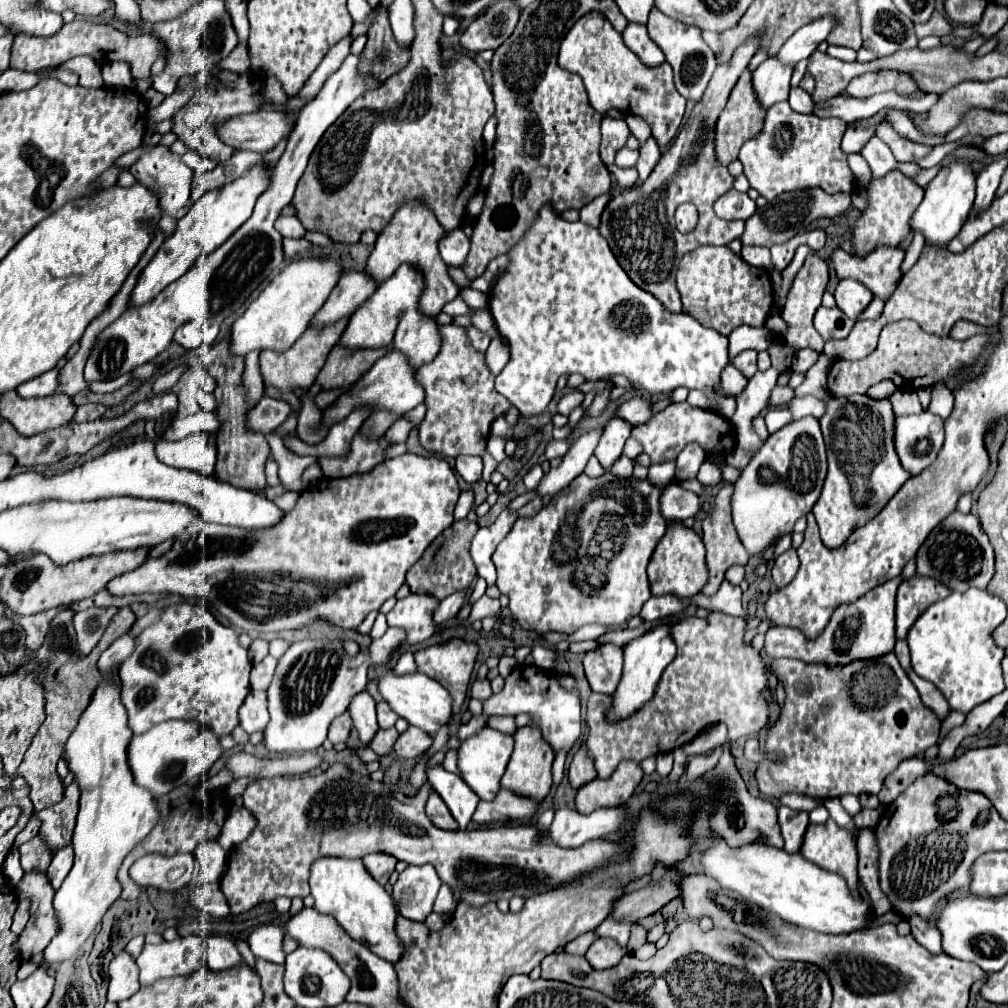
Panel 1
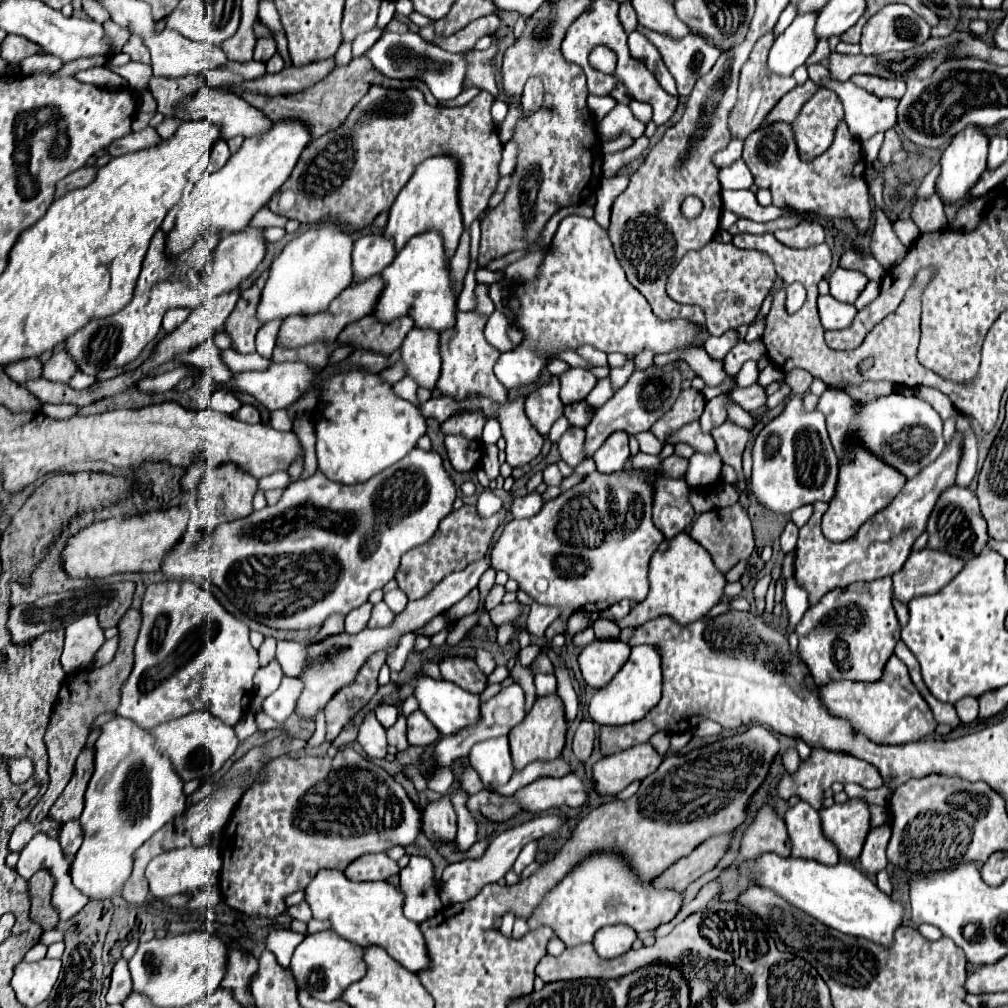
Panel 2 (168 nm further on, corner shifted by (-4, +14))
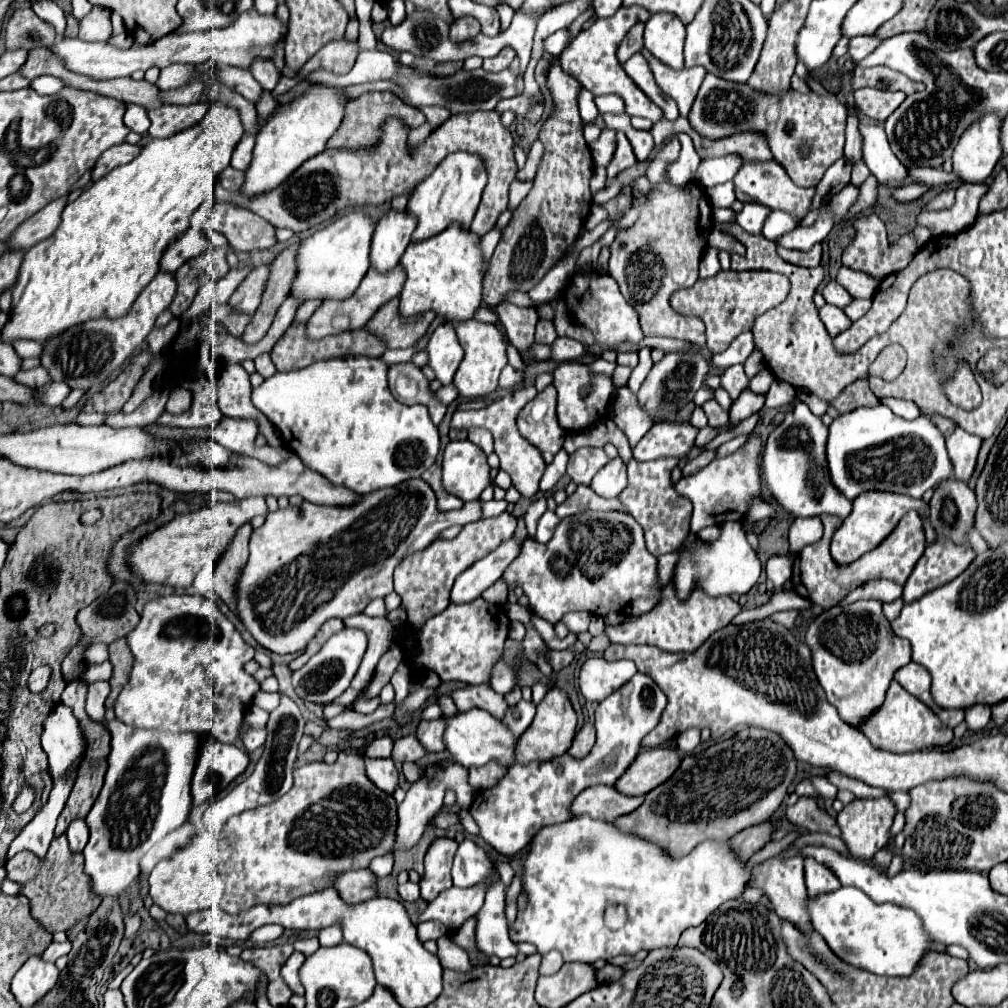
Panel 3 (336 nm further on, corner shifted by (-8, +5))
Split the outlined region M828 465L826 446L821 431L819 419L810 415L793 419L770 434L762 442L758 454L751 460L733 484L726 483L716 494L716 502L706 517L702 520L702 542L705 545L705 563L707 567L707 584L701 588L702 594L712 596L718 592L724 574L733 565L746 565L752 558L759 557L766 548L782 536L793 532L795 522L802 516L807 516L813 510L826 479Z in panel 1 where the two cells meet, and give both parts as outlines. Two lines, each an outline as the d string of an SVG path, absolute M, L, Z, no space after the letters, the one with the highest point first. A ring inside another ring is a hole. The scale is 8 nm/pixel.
M810 415L793 419L762 442L758 454L733 483L731 515L744 549L754 558L782 536L793 532L795 522L813 510L826 479L826 446L819 419Z
M726 483L716 494L716 502L706 517L702 520L702 542L705 545L705 563L707 567L707 584L701 588L702 594L712 596L718 592L724 574L733 565L746 565L750 560L750 555L740 542L740 537L734 527L731 515L731 494L733 494L733 484Z

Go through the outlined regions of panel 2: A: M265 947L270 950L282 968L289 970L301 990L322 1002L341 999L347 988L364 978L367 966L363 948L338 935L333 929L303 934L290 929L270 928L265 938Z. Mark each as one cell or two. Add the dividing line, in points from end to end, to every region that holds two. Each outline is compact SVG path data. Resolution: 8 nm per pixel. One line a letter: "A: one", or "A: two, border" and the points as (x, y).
A: two, border (304, 937), (292, 953), (289, 969)

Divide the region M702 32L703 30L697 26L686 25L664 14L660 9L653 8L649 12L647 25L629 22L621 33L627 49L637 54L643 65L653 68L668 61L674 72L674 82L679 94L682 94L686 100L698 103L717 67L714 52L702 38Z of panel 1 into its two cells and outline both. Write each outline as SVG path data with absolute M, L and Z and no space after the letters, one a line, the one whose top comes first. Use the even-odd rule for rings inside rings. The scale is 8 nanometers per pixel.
M653 8L649 12L647 29L652 41L664 53L665 61L668 61L671 65L679 94L682 94L686 100L693 100L698 103L706 91L714 69L717 67L714 52L710 50L710 46L702 38L703 30L697 28L697 26L679 22L675 18L671 18L670 15L664 14L658 8Z
M629 22L621 33L627 49L637 54L643 65L653 68L665 62L664 53L648 35L647 25Z

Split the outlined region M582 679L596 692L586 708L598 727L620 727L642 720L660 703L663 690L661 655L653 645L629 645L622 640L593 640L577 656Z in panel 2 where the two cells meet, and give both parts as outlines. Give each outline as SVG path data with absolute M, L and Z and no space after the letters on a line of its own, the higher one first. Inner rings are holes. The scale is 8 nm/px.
M593 640L577 656L582 679L596 691L608 684L631 654L631 645L622 640Z
M633 645L626 664L608 684L594 693L586 708L596 726L620 727L642 720L650 713L660 703L662 690L663 669L658 649L653 645Z

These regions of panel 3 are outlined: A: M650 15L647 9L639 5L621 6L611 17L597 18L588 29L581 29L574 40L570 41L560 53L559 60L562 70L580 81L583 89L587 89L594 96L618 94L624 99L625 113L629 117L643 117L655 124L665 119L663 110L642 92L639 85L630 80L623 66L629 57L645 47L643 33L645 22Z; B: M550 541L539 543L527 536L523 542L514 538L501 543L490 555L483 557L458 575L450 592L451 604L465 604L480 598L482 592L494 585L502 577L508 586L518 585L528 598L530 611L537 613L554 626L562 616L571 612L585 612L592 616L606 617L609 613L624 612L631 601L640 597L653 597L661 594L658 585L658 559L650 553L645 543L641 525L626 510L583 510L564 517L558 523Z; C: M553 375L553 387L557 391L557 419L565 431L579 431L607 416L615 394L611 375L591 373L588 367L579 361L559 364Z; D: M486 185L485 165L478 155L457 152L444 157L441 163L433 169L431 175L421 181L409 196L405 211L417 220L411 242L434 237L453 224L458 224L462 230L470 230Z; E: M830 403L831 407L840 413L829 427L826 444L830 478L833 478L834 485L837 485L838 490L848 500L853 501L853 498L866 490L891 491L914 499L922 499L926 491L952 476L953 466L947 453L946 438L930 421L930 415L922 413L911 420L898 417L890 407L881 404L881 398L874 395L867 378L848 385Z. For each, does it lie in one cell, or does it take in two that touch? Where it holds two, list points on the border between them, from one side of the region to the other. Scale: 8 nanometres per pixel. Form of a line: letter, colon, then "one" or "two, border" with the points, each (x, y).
A: two, border (644, 22), (636, 22), (627, 31), (619, 44), (616, 56), (622, 64)
B: two, border (521, 542), (517, 555), (505, 567), (502, 576)
C: one
D: one
E: two, border (880, 404), (857, 406), (840, 414)

